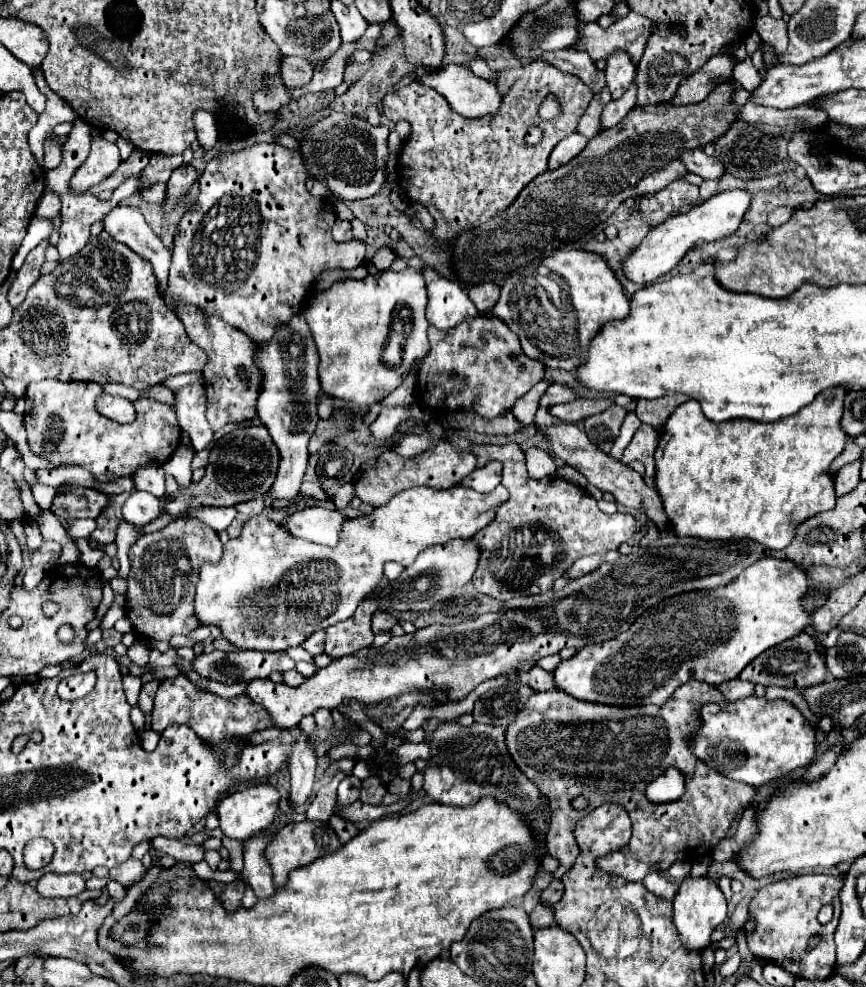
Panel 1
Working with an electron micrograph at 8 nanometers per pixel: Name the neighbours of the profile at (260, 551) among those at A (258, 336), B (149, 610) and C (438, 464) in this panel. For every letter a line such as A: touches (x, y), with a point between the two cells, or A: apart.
A: apart
B: touches (198, 581)
C: touches (417, 486)

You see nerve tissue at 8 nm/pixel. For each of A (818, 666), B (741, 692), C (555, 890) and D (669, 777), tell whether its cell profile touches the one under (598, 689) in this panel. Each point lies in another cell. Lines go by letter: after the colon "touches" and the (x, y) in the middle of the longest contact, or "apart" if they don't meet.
A: touches (768, 649)
B: touches (727, 681)
C: apart
D: apart

